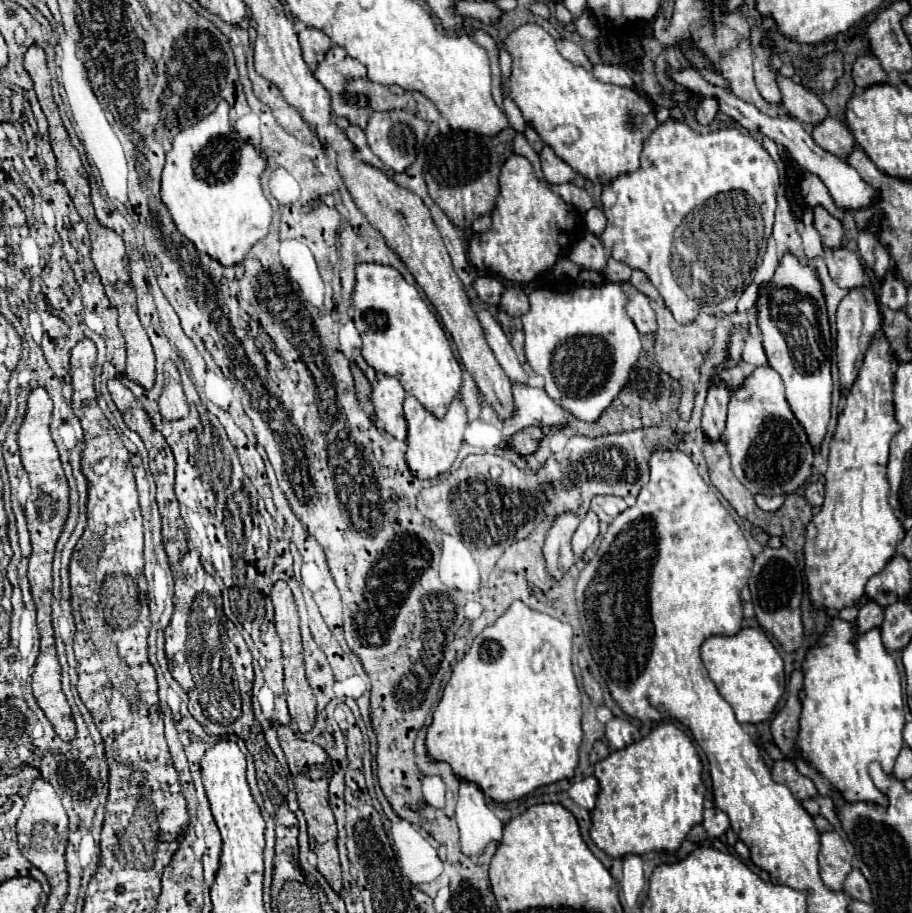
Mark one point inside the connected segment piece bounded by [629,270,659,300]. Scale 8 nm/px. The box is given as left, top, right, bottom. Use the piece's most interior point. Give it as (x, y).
(638, 279)

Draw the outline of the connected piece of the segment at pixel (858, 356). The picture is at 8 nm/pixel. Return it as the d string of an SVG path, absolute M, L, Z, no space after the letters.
M869 288L849 290L849 294L841 300L837 308L837 368L839 368L839 382L841 382L843 394L851 392L857 380L859 368L863 364L865 352L871 346L879 326L881 326L881 314L877 310L875 292Z

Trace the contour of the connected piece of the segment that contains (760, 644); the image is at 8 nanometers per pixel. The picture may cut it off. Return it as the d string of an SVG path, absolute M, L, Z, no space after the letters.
M743 628L735 636L711 636L701 646L701 660L719 694L735 710L737 722L759 724L773 716L777 702L785 694L783 660L763 630Z

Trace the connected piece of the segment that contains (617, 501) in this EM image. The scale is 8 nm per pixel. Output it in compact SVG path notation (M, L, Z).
M595 496L591 500L591 510L599 516L601 522L611 524L623 510L627 510L627 504L617 496Z

